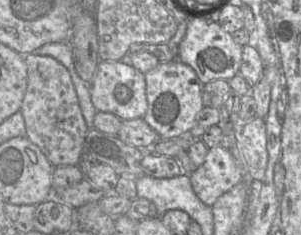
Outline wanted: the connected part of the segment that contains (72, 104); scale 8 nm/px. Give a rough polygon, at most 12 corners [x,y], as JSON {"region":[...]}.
{"region":[[24,55],[26,137],[55,168],[88,131],[66,67]]}

